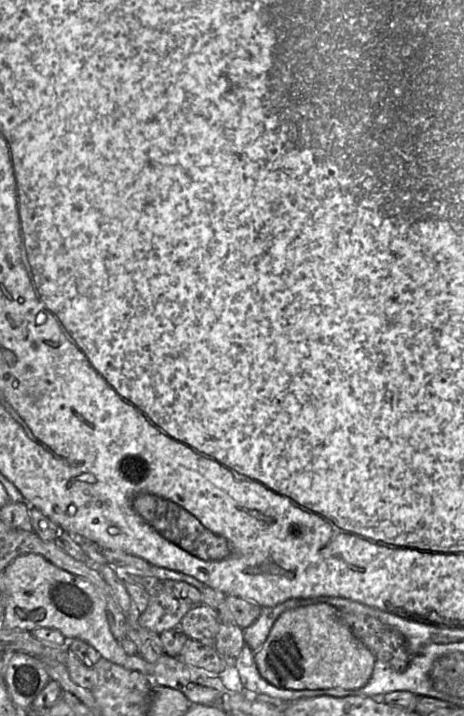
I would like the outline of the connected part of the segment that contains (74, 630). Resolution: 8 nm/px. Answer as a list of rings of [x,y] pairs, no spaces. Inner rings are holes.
[[[38,554],[15,558],[4,569],[7,605],[3,627],[8,630],[32,632],[37,628],[60,631],[67,640],[80,639],[99,652],[101,658],[128,670],[138,671],[152,679],[154,665],[138,654],[128,655],[114,638],[106,615],[106,605],[93,584],[86,579],[58,568]],[[38,608],[46,611],[44,619],[33,621]]]

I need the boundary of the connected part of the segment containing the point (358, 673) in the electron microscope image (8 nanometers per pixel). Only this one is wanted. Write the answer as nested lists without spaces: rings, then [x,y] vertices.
[[[327,603],[286,610],[274,623],[262,648],[254,653],[260,675],[273,686],[288,690],[362,688],[369,682],[376,660],[353,633],[346,616]]]

